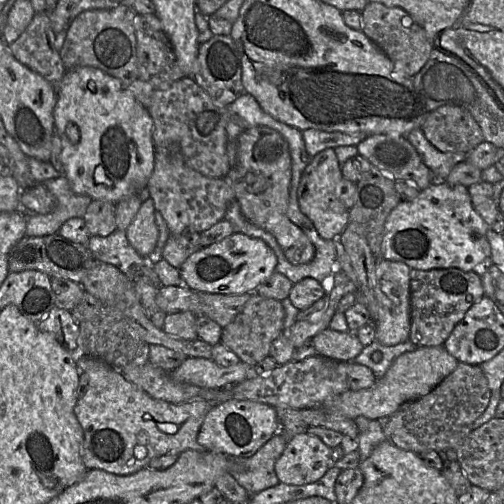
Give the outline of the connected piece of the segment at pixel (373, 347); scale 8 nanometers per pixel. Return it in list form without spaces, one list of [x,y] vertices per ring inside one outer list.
[[[410,340],[395,346],[384,346],[377,341],[373,341],[363,348],[361,353],[354,358],[353,362],[367,366],[372,370],[376,379],[380,379],[400,355],[418,348]]]

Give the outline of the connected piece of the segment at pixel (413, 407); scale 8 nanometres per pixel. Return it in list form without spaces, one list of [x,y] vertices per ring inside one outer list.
[[[458,363],[456,368],[430,393],[416,400],[403,403],[395,412],[379,419],[386,440],[396,447],[419,454],[424,451],[455,450],[460,441],[470,432],[471,424],[485,411],[489,404],[491,392],[480,365]]]

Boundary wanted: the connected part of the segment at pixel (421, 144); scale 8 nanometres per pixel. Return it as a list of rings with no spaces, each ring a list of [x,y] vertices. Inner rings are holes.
[[[420,128],[411,130],[406,135],[406,139],[414,146],[423,163],[431,170],[434,183],[446,182],[451,169],[467,159],[468,154],[439,151],[426,139]]]

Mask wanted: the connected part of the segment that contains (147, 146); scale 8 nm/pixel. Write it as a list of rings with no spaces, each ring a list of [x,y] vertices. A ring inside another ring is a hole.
[[[91,66],[67,70],[57,90],[53,116],[55,132],[61,139],[64,176],[74,193],[116,204],[127,196],[139,194],[147,187],[155,164],[153,119],[148,108],[144,107],[118,78]],[[69,123],[76,125],[80,131],[78,142],[70,141],[66,135]]]

